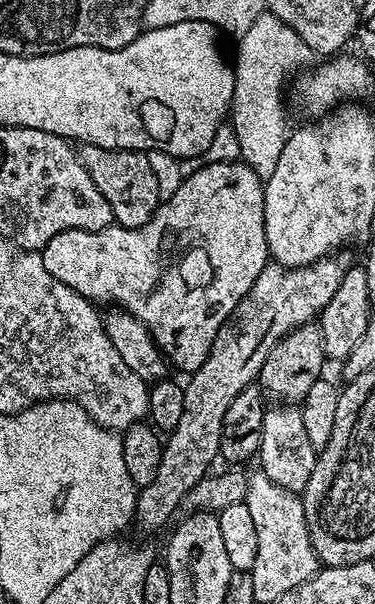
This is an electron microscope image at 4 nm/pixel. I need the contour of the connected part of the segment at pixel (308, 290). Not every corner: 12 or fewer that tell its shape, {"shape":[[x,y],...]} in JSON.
{"shape":[[349,260],[270,261],[183,384],[134,519],[148,531],[209,474],[222,417],[270,349],[315,320]]}

